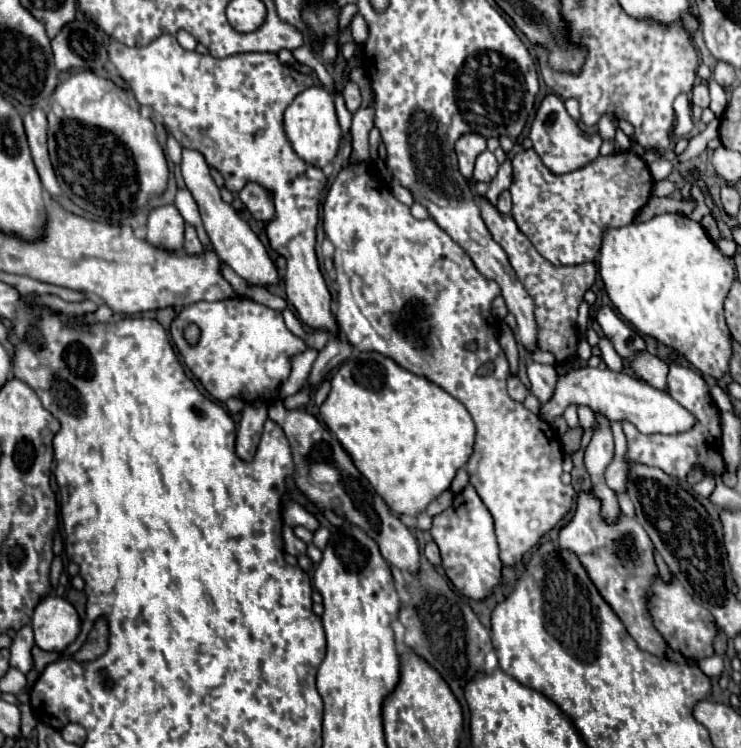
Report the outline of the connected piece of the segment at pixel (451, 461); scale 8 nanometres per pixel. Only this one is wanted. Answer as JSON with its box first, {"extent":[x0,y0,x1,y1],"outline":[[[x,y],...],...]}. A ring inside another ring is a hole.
{"extent":[319,352,475,514],"outline":[[[359,352],[357,358],[339,366],[331,378],[331,390],[319,408],[321,420],[339,438],[341,446],[353,458],[357,470],[371,482],[377,494],[395,510],[395,514],[419,514],[441,492],[449,490],[455,472],[467,464],[473,450],[475,424],[467,408],[449,392],[401,368],[395,360],[379,352]]]}

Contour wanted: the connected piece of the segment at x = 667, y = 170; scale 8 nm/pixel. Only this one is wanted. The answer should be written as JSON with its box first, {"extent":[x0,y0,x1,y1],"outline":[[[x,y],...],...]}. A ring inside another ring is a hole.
{"extent":[649,158,673,180],"outline":[[[659,158],[659,160],[655,160],[655,162],[649,164],[649,170],[651,170],[651,174],[653,174],[655,180],[663,180],[663,178],[667,178],[671,174],[673,162],[665,160],[665,158]]]}

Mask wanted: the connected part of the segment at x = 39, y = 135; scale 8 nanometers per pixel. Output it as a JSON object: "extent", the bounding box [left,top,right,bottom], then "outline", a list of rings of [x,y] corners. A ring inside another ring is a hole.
{"extent":[23,106,61,196],"outline":[[[37,106],[31,108],[23,116],[23,122],[25,122],[25,132],[27,132],[27,138],[29,138],[29,146],[31,146],[31,156],[33,156],[33,162],[37,166],[37,172],[41,176],[41,182],[43,182],[45,190],[51,196],[57,196],[57,194],[61,194],[61,190],[59,190],[53,166],[51,166],[49,156],[47,156],[47,118],[45,118],[45,110],[37,108]]]}

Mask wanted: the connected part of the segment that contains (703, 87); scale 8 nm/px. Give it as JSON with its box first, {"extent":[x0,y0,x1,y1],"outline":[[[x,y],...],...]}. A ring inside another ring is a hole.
{"extent":[691,82,709,108],"outline":[[[699,82],[699,84],[693,86],[691,102],[697,104],[697,106],[701,106],[701,108],[709,106],[709,88],[707,88],[707,82]]]}

